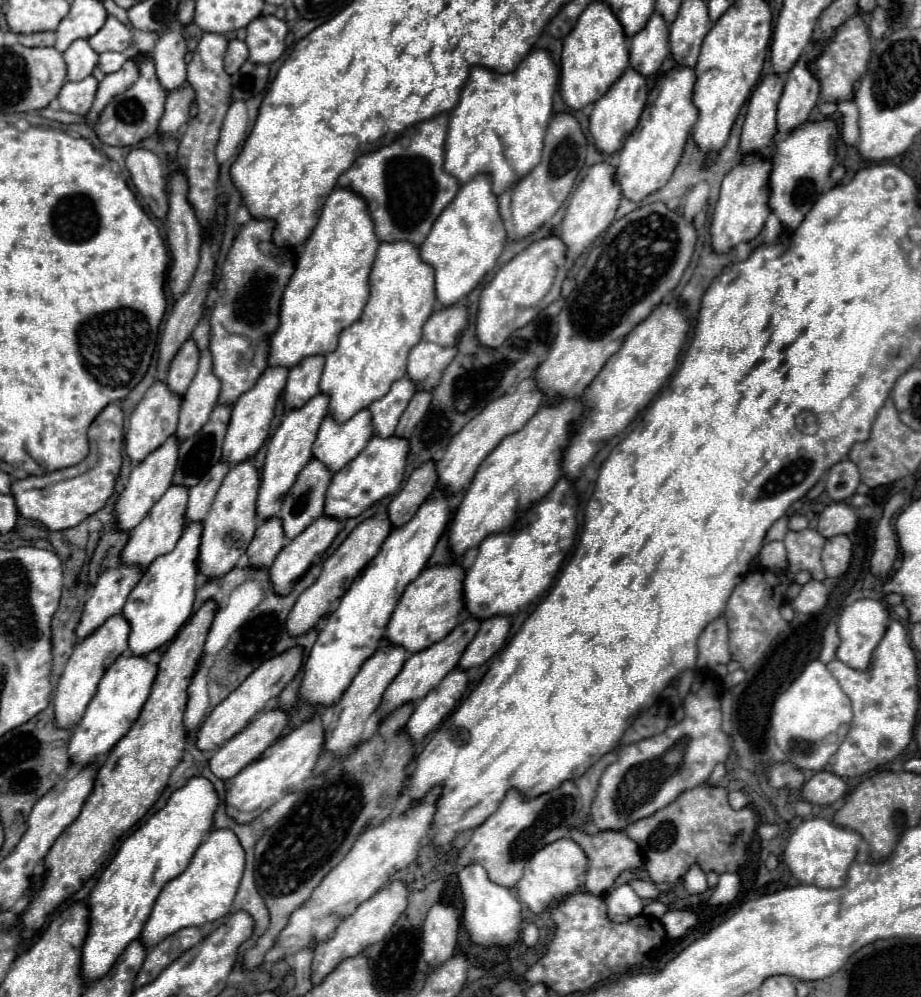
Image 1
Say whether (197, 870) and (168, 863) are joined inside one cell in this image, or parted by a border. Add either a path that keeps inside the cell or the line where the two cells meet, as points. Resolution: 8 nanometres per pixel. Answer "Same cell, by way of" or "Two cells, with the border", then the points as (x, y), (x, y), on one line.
Two cells, with the border (150, 915), (163, 886), (186, 870), (186, 867), (191, 863), (193, 854), (195, 854), (197, 848), (202, 844), (204, 837), (212, 829)

